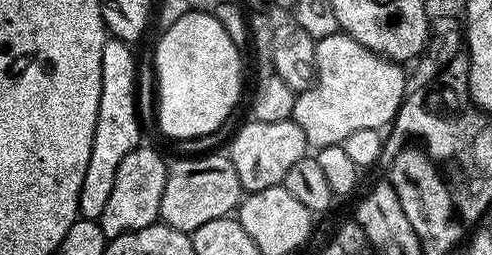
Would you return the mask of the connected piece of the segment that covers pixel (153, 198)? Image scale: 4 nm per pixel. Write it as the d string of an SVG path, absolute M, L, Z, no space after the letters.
M140 143L136 149L129 151L129 155L125 155L125 159L121 159L109 203L105 203L105 211L101 211L98 220L101 231L108 239L141 231L159 221L161 191L165 191L167 167L168 162L163 161L162 155L157 150L150 149L147 143Z

